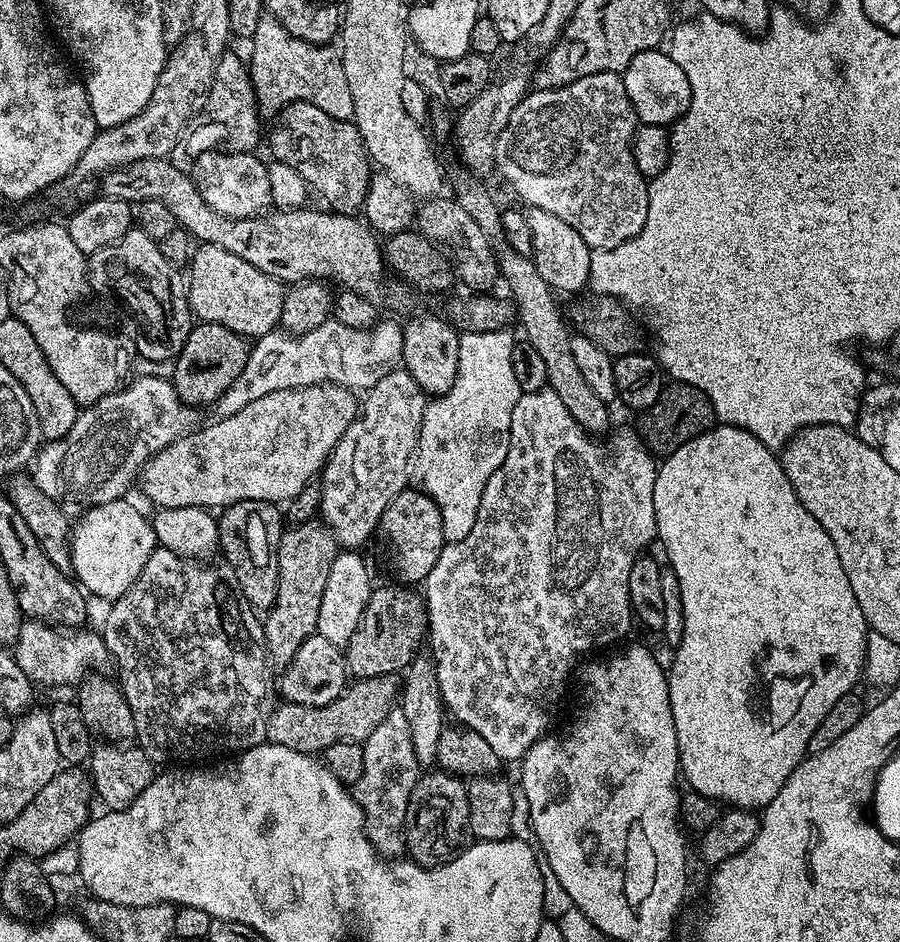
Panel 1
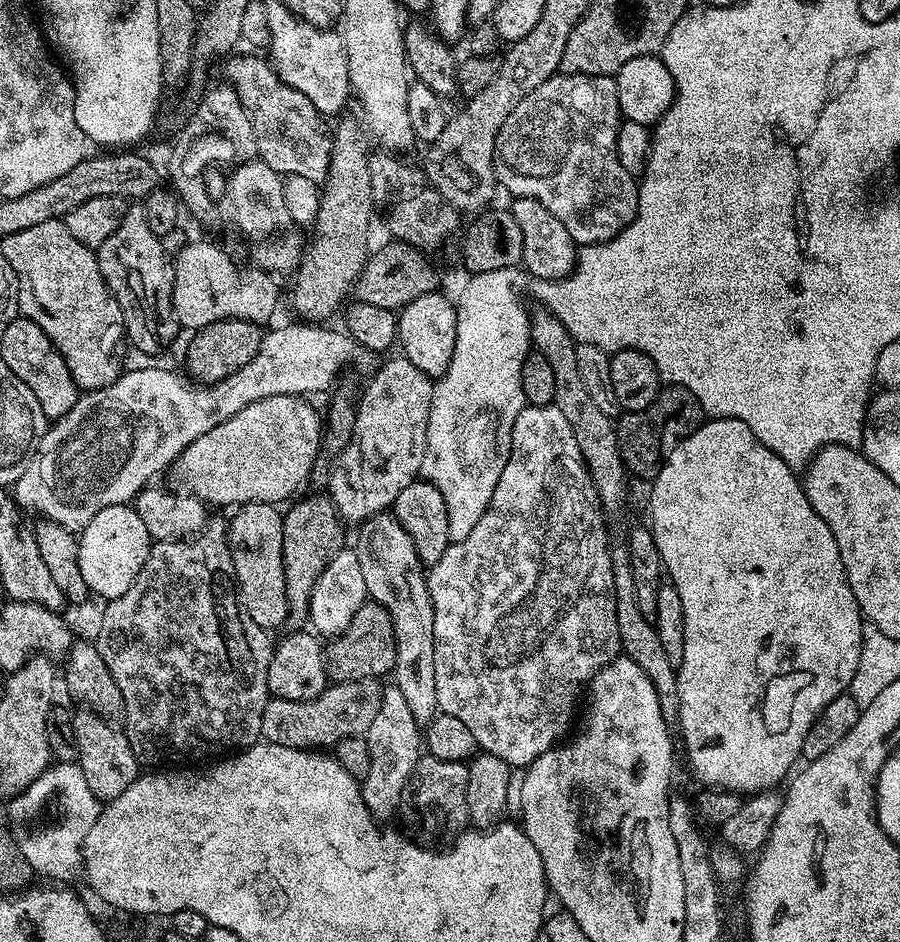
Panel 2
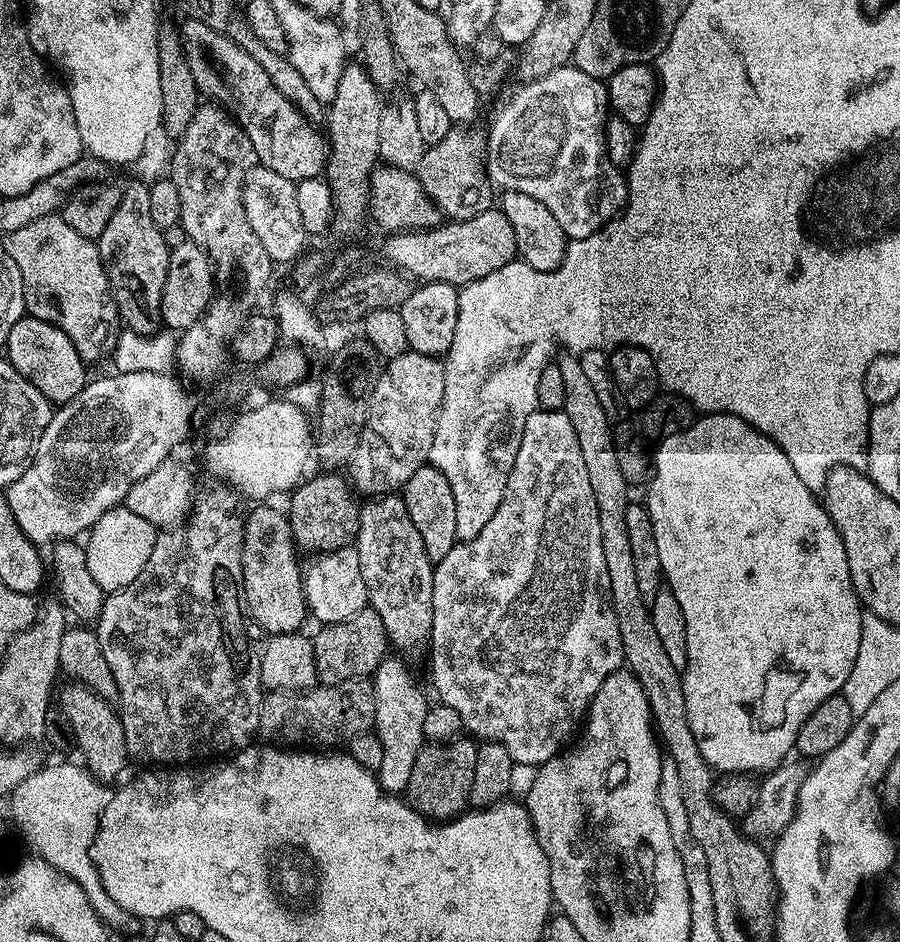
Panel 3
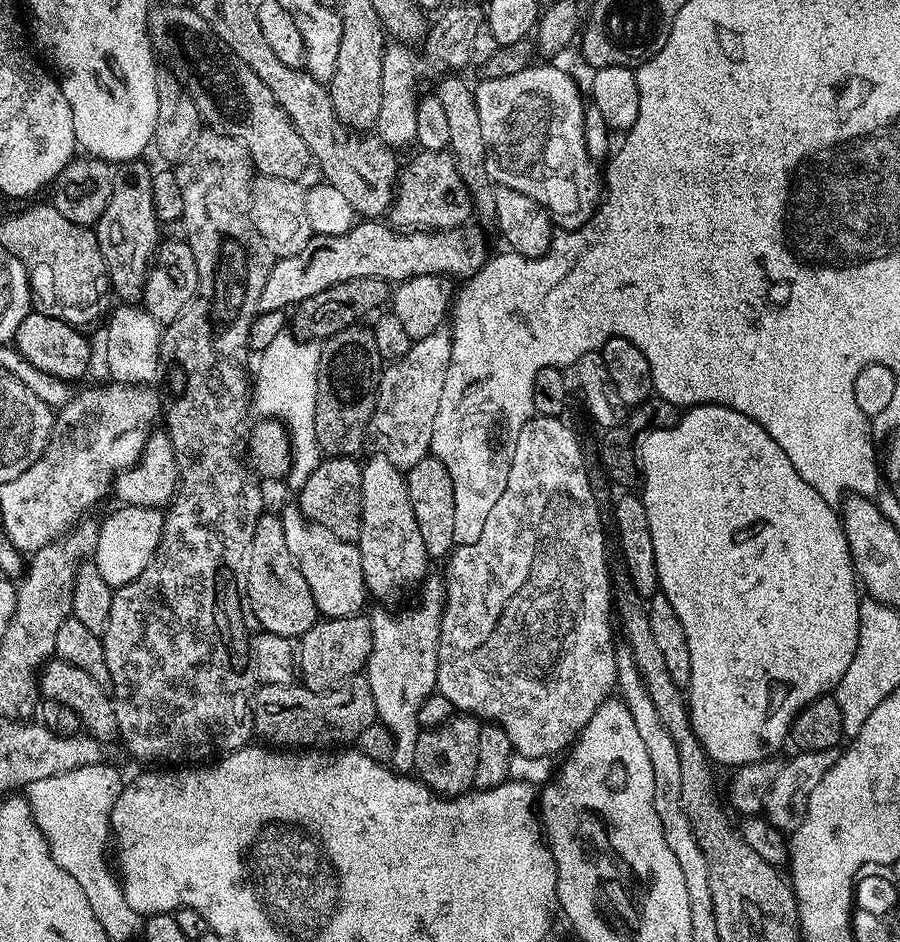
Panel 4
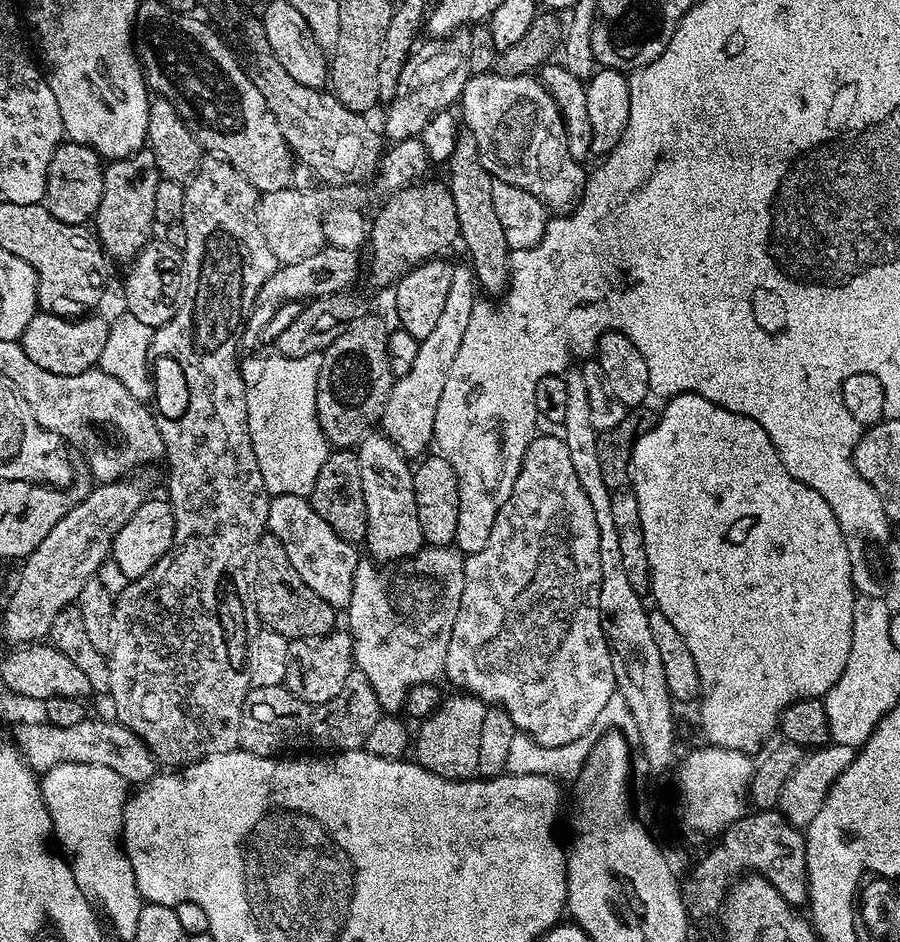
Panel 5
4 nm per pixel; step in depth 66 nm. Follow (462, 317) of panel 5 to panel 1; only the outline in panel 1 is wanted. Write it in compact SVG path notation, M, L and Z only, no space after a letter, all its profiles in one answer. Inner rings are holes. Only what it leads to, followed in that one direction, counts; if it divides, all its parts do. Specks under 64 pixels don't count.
M400 366L381 378L373 388L367 389L365 396L368 397L365 400L363 397L362 411L352 421L346 434L342 434L339 444L328 456L328 463L322 469L319 515L334 534L337 545L344 550L363 549L363 544L372 535L377 535L386 506L390 506L390 502L394 502L394 498L398 498L398 494L409 487L408 467L411 469L414 464L416 448L420 444L422 418L429 401L418 382L414 382L411 374Z

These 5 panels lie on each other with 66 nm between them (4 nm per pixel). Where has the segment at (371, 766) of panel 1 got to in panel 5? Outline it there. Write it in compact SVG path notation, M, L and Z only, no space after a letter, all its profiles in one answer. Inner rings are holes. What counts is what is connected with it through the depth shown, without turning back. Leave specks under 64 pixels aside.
M425 546L408 559L381 566L371 559L361 559L354 572L354 594L346 609L347 631L352 633L354 664L366 674L374 694L378 694L381 709L396 714L405 707L414 686L436 684L445 679L446 650L450 650L450 630L462 602L465 553L455 546L433 548Z

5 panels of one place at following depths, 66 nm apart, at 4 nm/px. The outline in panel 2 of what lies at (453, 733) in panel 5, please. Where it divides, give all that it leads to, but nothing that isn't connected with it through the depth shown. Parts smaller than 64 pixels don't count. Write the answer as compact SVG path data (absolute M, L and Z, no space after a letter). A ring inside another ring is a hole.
M424 754L414 766L412 777L408 780L408 786L403 795L403 812L408 824L413 828L415 839L424 846L436 846L439 840L451 842L461 835L469 827L468 807L464 805L466 798L466 782L468 781L468 764L463 760L448 762L442 758Z

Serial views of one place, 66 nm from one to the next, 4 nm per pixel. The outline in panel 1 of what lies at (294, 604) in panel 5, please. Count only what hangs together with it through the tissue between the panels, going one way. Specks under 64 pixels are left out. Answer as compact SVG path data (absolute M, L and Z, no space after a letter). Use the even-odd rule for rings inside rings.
M243 500L229 504L219 513L220 526L219 551L224 551L223 563L232 569L238 586L257 610L267 610L274 606L278 594L278 554L276 545L280 543L282 531L282 512L275 503L266 500Z

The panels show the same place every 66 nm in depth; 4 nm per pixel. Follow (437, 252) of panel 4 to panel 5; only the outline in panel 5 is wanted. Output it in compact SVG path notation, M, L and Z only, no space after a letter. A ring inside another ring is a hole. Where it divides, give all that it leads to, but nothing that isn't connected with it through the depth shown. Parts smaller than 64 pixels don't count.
M321 246L298 262L280 264L274 270L274 274L270 274L270 278L262 282L262 290L258 290L254 298L254 306L250 310L247 322L244 323L244 333L240 336L240 348L248 352L255 350L256 343L261 343L270 318L274 318L274 314L283 304L345 291L349 287L347 284L356 276L356 258L358 258L356 252Z

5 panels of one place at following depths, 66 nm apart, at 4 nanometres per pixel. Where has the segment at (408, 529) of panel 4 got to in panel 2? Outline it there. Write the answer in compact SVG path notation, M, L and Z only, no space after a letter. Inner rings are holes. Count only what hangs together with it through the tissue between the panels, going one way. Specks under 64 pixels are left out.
M391 511L374 514L359 525L357 532L360 533L356 536L354 551L358 554L358 562L362 566L362 578L366 582L368 595L392 615L396 639L396 667L390 673L391 679L396 679L393 680L394 686L402 690L406 706L410 706L410 714L414 714L420 725L427 726L438 715L438 686L434 686L434 608L425 565L420 563L418 550L414 550L410 534Z

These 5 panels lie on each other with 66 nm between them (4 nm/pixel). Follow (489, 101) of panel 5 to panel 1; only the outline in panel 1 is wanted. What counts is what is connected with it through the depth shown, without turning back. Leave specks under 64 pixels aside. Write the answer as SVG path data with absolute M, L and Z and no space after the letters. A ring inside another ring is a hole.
M599 72L598 74L590 74L586 78L578 78L561 88L532 90L522 102L518 102L514 114L510 114L510 122L506 122L506 130L502 130L502 134L498 138L495 167L498 172L504 175L505 182L525 200L525 205L541 208L550 214L555 214L557 218L562 218L562 222L574 226L574 230L578 230L578 234L582 234L588 247L593 250L613 248L630 238L634 238L640 233L642 226L646 226L649 181L638 170L632 153L632 138L636 135L637 127L636 111L626 94L623 75L619 72Z

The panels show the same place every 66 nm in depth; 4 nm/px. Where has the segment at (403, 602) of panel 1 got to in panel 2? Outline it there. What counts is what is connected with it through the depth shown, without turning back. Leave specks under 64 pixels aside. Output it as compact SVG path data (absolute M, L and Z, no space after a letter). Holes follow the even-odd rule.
M366 602L350 626L326 648L326 672L333 681L384 678L396 667L396 639L392 615L375 602Z

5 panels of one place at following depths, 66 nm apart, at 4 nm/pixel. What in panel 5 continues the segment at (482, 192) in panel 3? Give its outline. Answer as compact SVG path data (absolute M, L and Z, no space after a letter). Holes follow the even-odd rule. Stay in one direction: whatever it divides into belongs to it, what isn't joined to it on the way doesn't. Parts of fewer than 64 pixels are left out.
M413 182L399 192L391 193L370 220L372 269L368 280L376 288L395 285L405 272L417 264L439 257L460 240L460 223L454 208L454 198L447 183Z

